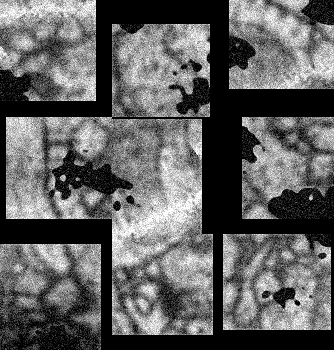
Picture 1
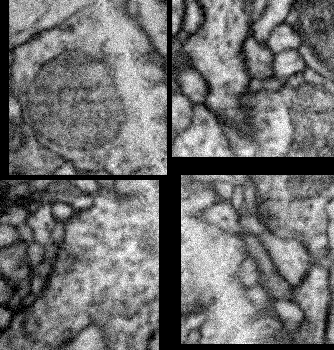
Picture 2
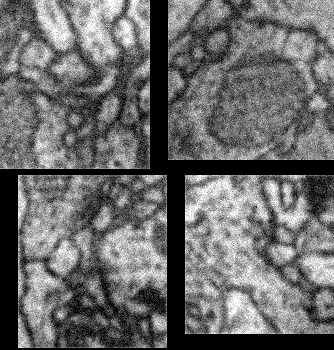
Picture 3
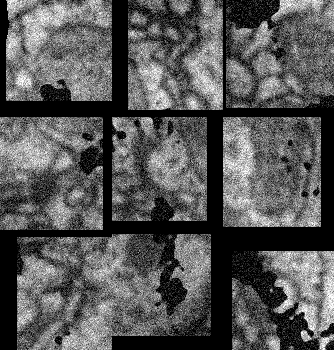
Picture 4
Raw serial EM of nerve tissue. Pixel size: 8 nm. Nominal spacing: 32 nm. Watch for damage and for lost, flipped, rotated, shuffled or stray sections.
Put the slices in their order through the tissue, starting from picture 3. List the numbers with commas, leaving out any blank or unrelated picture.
3, 1, 4, 2

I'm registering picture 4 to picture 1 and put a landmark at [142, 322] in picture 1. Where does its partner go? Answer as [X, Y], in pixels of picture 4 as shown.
[75, 213]

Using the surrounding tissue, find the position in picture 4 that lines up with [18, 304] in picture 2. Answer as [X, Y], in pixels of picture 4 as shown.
[70, 289]

